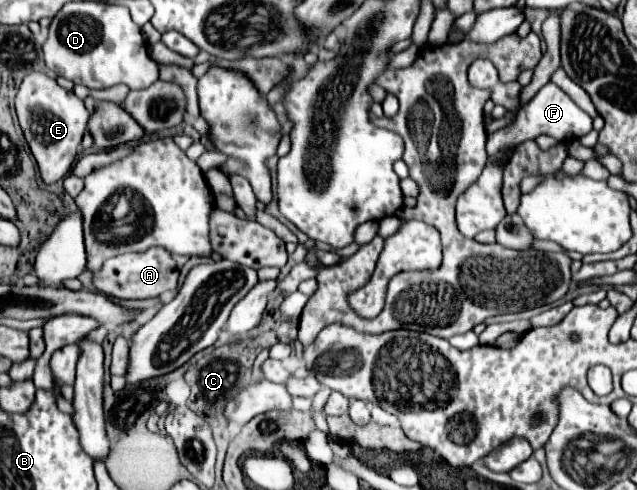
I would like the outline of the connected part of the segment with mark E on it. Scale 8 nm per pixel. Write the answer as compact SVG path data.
M30 73L18 89L16 113L20 119L20 127L24 131L24 137L30 145L30 151L38 163L42 181L56 183L70 171L78 155L78 147L82 143L82 135L90 119L90 113L84 107L84 101L78 99L72 91L62 89L56 83L56 79L48 77L46 73Z

